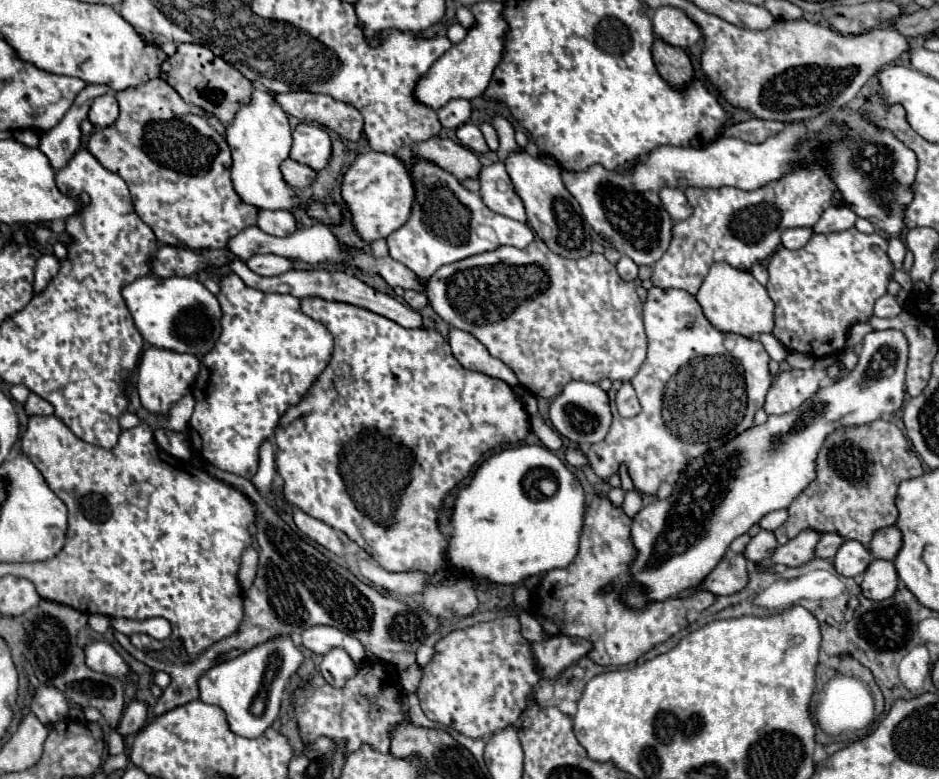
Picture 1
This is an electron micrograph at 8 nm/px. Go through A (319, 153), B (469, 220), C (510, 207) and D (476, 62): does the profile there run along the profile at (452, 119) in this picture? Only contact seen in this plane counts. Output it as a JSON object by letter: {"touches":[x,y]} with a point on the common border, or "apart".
{"A":"apart","B":"apart","C":"apart","D":{"touches":[451,100]}}

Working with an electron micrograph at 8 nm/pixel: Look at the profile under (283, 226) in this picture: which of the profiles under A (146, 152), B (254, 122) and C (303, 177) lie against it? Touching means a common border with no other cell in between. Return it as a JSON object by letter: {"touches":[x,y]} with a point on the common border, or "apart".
{"A":{"touches":[257,217]},"B":{"touches":[275,209]},"C":"apart"}

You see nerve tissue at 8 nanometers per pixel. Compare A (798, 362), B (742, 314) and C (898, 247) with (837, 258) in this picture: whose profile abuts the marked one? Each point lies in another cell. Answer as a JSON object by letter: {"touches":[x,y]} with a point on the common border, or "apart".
{"A":{"touches":[802,352]},"B":{"touches":[773,308]},"C":{"touches":[888,255]}}

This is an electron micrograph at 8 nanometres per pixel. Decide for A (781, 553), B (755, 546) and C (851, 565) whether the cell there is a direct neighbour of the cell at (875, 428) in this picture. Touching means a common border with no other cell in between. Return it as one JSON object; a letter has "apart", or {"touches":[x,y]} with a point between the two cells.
{"A":{"touches":[798,534]},"B":{"touches":[775,538]},"C":{"touches":[858,542]}}

